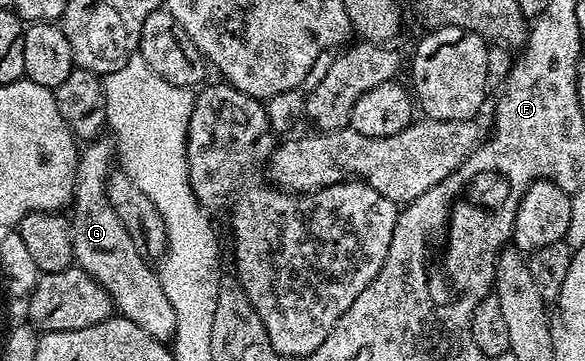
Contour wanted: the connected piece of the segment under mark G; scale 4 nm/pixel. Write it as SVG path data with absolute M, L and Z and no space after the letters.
M103 140L84 144L75 168L75 214L69 217L75 259L78 268L84 269L110 295L118 316L137 323L145 335L153 335L153 339L167 343L177 331L177 315L161 287L158 272L147 266L150 265L148 258L133 243L125 223L117 219L117 211L109 207L107 177L116 164L117 149L110 140Z

